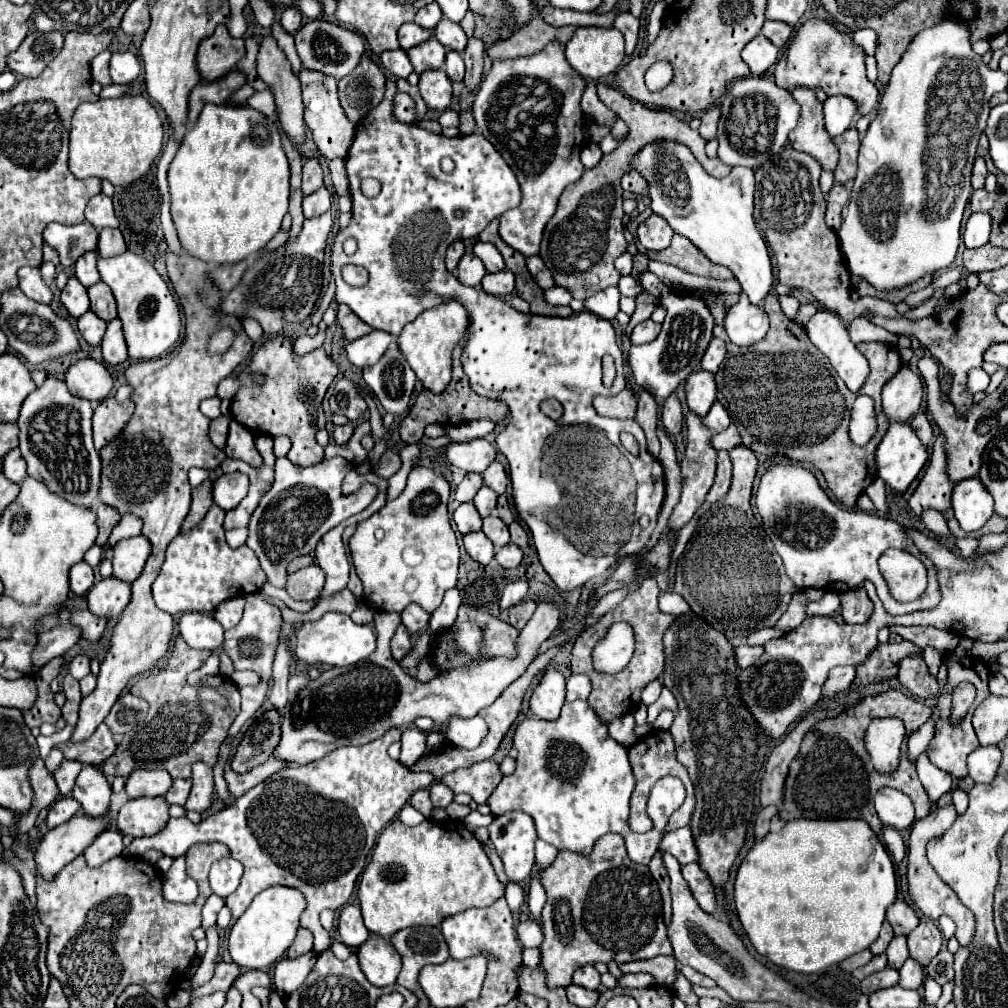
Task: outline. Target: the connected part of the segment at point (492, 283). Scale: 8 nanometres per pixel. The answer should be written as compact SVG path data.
M509 269L501 271L501 273L487 273L481 281L483 291L489 295L497 295L497 297L507 297L515 291L515 277Z

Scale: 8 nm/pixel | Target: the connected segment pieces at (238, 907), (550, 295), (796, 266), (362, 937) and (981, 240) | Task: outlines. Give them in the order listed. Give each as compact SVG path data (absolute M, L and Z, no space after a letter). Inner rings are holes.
M389 729L383 737L377 741L371 741L361 747L341 747L333 753L325 755L319 761L313 761L309 765L289 765L269 779L265 779L261 785L247 791L241 799L235 799L225 809L209 815L199 825L193 825L187 817L169 819L165 829L153 837L141 837L133 839L133 843L125 849L123 855L129 857L141 857L147 849L159 849L167 857L181 857L191 845L195 843L213 843L219 841L229 847L231 857L241 861L245 867L241 885L235 893L231 893L225 903L231 909L233 917L241 917L245 909L251 905L253 897L261 893L267 887L273 885L287 885L299 889L307 899L307 909L301 915L301 927L309 929L315 937L313 951L323 953L331 947L333 939L329 933L319 925L319 913L323 909L339 909L343 907L357 883L357 877L363 873L363 867L367 863L367 855L373 849L379 833L385 829L389 821L401 811L401 807L407 803L407 799L417 791L431 785L433 775L431 773L411 773L405 765L399 761L393 761L387 755L387 749L391 743L401 739L401 729Z
M561 287L545 289L545 291L543 291L543 295L545 295L545 301L547 301L549 305L569 305L569 301L573 299L573 297L571 297L571 293L569 293L569 291L565 291L565 289L561 289Z
M785 147L777 157L771 157L755 171L755 223L763 229L767 243L777 259L777 279L791 289L809 291L815 301L839 315L845 323L864 313L887 318L899 317L896 305L873 297L851 301L851 281L845 261L839 251L839 241L833 229L825 223L825 197L819 189L821 163L807 153Z
M345 905L339 915L339 935L347 947L359 947L369 939L369 931L365 929L361 907L359 905Z
M975 213L969 217L965 231L963 231L963 241L965 245L971 247L981 247L989 241L989 231L991 231L991 219L985 213Z

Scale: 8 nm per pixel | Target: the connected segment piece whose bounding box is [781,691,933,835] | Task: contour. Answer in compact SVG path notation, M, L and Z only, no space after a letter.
M887 691L881 695L865 697L857 705L845 709L837 717L827 717L819 721L803 737L801 751L793 759L787 781L785 781L785 799L781 807L781 817L787 819L863 819L869 827L881 835L883 823L879 821L873 805L873 797L881 787L893 787L907 793L915 805L915 819L929 815L929 797L917 777L915 765L907 759L907 745L902 744L899 765L893 773L877 773L869 761L863 737L869 727L871 717L897 717L905 725L907 736L921 727L929 717L931 709L925 703L919 703L901 691Z

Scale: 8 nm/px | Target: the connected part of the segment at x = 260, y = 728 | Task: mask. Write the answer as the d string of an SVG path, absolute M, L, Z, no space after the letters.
M277 709L261 711L261 715L257 715L243 733L243 739L231 759L231 769L235 773L247 773L249 769L265 763L279 745L279 737L281 725Z

